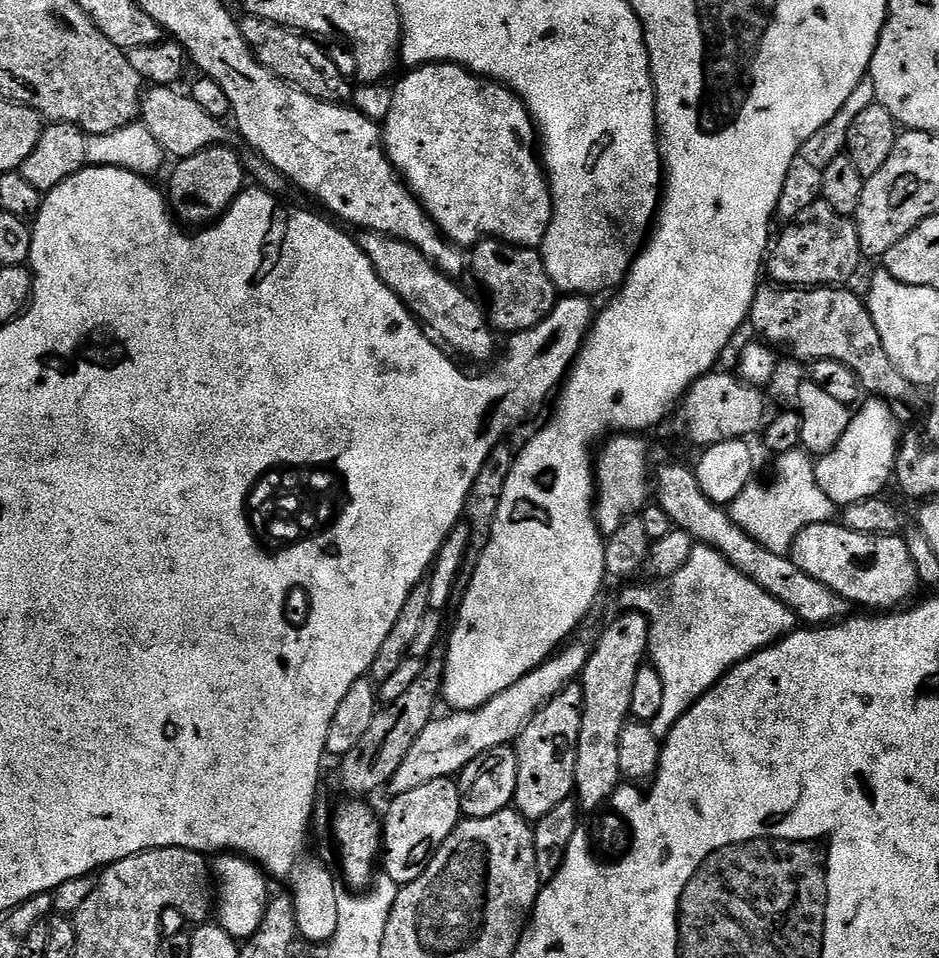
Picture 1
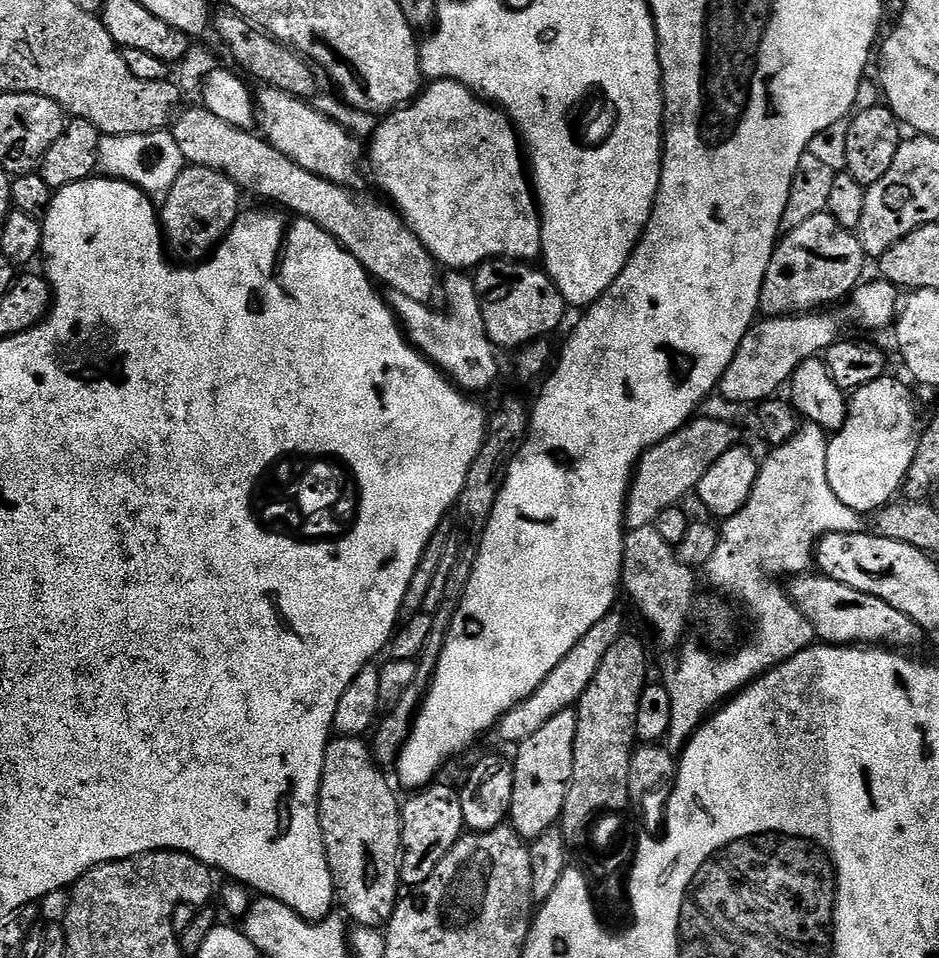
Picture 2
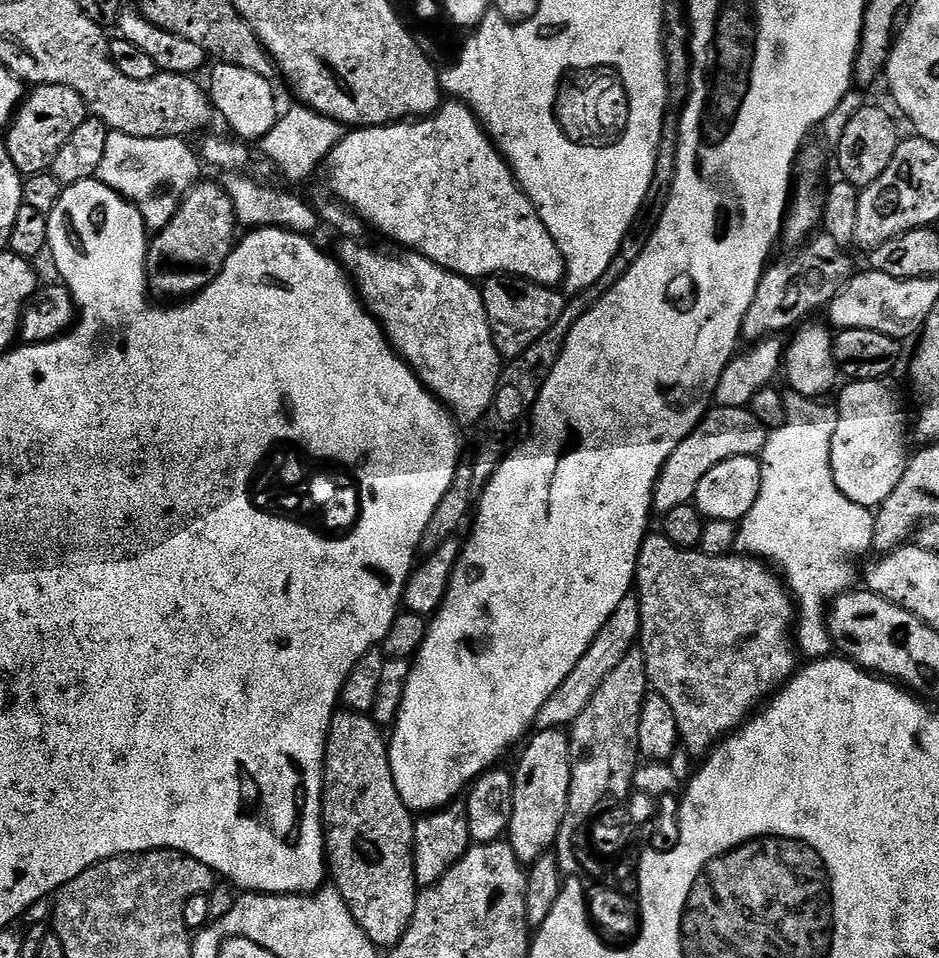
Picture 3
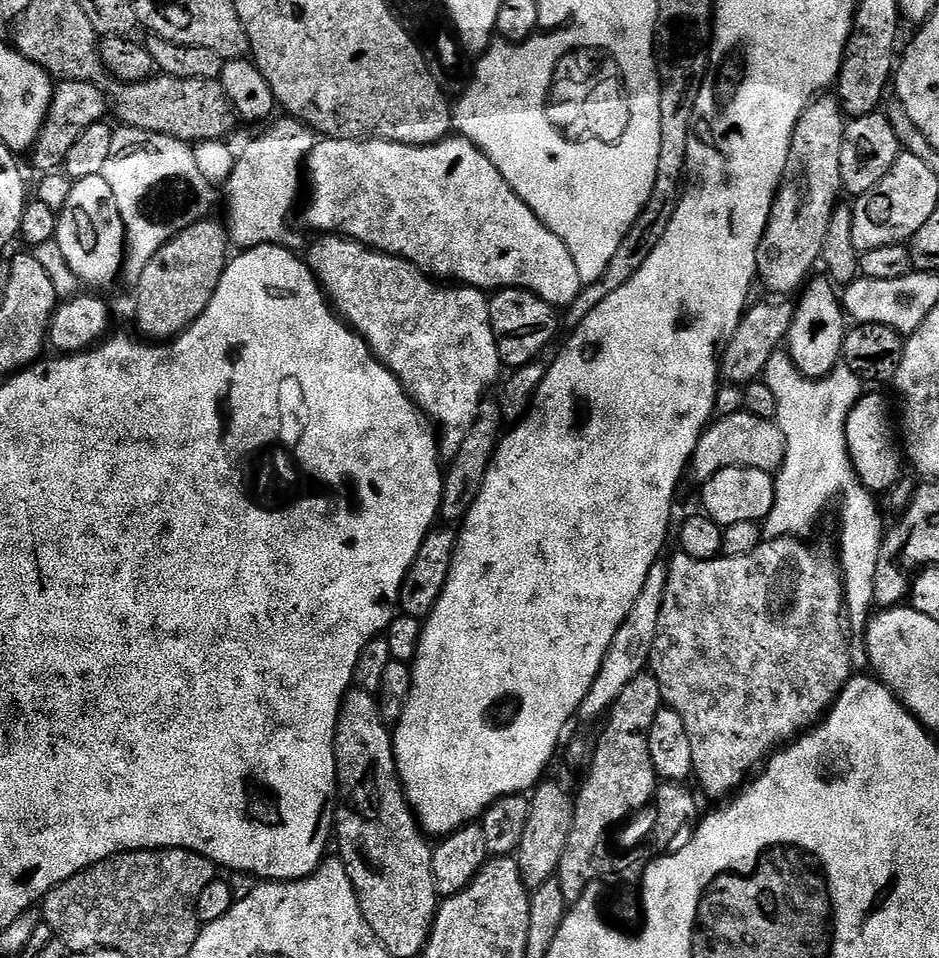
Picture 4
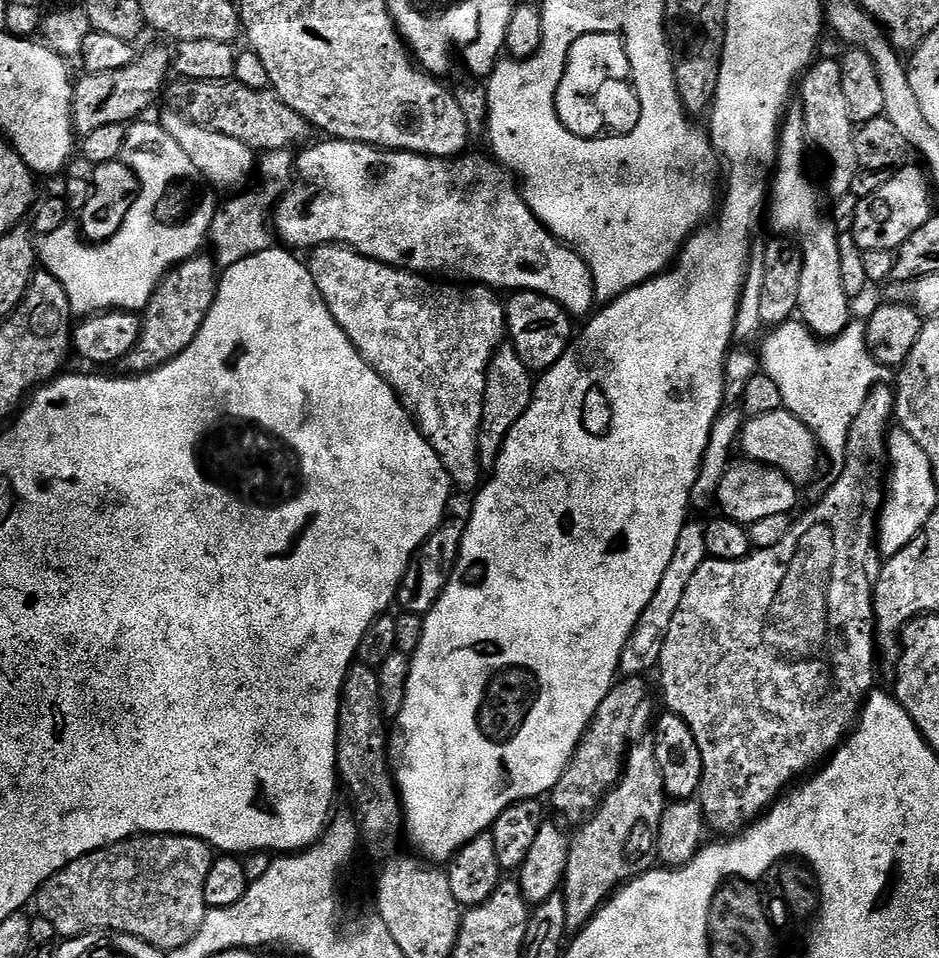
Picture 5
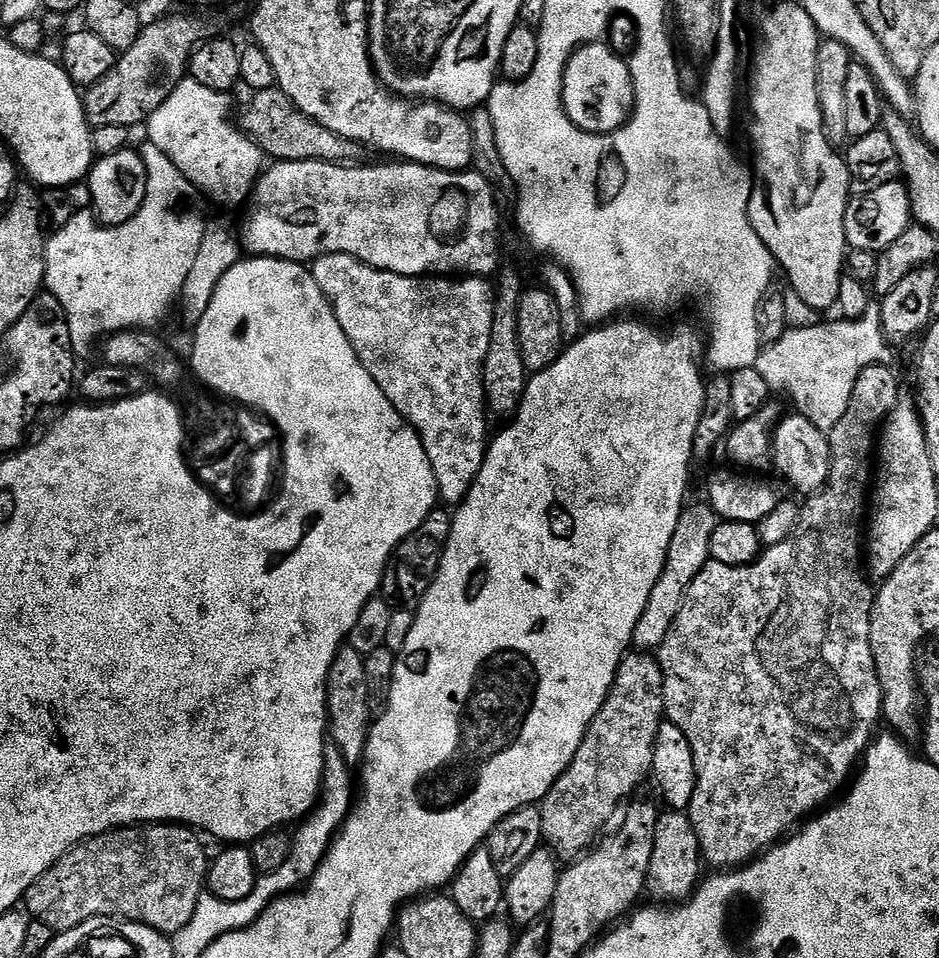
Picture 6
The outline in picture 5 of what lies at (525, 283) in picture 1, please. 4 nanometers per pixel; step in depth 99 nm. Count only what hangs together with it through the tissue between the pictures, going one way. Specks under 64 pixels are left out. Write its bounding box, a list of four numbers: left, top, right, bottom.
[504,291,574,374]

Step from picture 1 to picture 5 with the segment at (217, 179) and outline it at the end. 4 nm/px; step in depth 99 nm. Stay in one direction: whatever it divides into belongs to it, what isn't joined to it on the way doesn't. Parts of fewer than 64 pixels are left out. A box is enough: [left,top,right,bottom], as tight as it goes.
[114,255,218,376]

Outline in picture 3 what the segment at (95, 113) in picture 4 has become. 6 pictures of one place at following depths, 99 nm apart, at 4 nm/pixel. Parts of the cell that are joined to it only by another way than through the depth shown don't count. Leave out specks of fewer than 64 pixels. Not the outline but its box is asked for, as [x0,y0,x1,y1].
[6,85,89,177]

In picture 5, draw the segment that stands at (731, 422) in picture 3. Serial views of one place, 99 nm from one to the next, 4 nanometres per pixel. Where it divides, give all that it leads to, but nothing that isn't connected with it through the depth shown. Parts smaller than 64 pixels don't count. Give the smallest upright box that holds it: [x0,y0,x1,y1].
[739,410,816,486]

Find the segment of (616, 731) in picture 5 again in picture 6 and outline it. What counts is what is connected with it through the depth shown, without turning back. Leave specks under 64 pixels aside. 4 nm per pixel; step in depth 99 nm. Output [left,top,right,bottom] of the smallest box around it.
[539,650,665,858]

